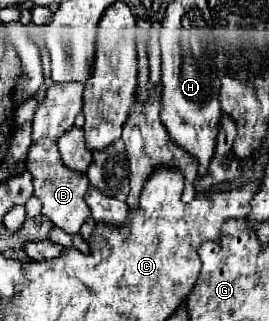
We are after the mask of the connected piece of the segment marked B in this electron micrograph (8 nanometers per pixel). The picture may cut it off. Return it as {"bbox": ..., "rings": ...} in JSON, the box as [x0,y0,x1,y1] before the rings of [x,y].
{"bbox":[25,138,91,234],"rings":[[[41,138],[39,142],[33,142],[29,148],[29,156],[27,156],[27,164],[25,168],[31,172],[33,176],[33,188],[35,188],[35,196],[41,200],[43,204],[43,214],[59,228],[63,228],[69,234],[79,234],[81,226],[85,224],[85,220],[91,216],[89,206],[85,202],[85,194],[89,190],[89,178],[85,172],[73,172],[71,168],[67,168],[59,156],[59,148],[55,140],[49,138]]]}

